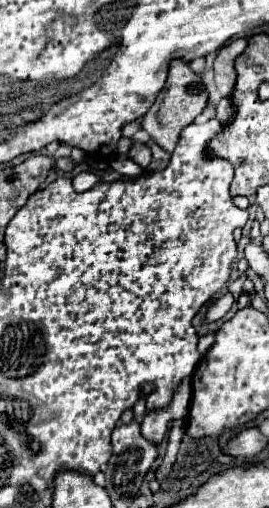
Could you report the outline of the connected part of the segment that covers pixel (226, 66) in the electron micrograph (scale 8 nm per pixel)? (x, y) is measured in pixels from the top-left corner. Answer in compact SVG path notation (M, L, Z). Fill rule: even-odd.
M237 38L223 46L216 59L214 59L214 81L222 97L230 97L234 89L234 59L243 53L248 45L248 40Z

